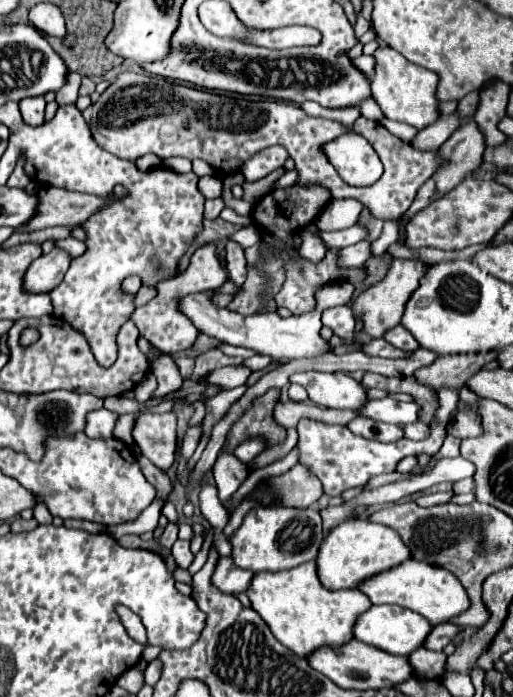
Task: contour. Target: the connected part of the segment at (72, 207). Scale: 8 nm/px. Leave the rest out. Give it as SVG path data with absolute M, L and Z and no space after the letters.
M48 186L40 190L40 204L34 220L26 224L28 232L42 230L48 226L72 226L86 222L94 212L104 208L106 200L100 196L68 192L62 188Z

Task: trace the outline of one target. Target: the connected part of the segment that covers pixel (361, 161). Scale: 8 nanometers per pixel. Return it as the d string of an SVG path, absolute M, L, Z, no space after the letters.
M350 132L326 144L326 156L350 186L370 186L382 176L378 154L358 134Z

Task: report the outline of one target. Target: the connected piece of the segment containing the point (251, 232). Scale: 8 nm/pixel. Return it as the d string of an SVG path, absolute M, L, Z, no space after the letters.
M254 225L241 228L241 230L234 233L230 239L238 242L243 249L251 247L261 241L259 237L259 231Z

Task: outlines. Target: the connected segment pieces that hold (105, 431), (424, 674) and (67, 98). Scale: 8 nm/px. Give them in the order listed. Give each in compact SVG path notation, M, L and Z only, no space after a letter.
M106 408L94 410L94 412L90 412L90 416L86 416L84 434L88 438L112 438L116 420L118 420L118 414L110 412Z
M416 648L408 658L414 668L414 674L420 678L440 678L440 674L444 674L444 670L446 670L446 654L444 652Z
M68 70L66 84L56 92L56 102L70 104L70 102L76 102L76 98L78 98L78 72Z

